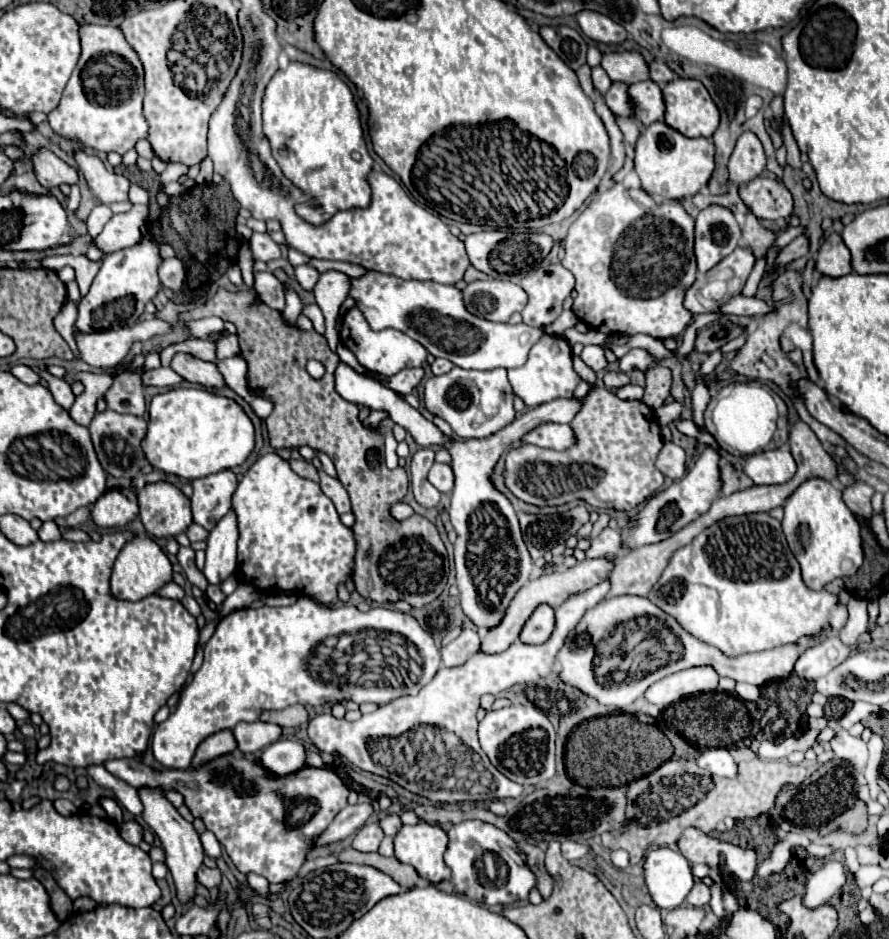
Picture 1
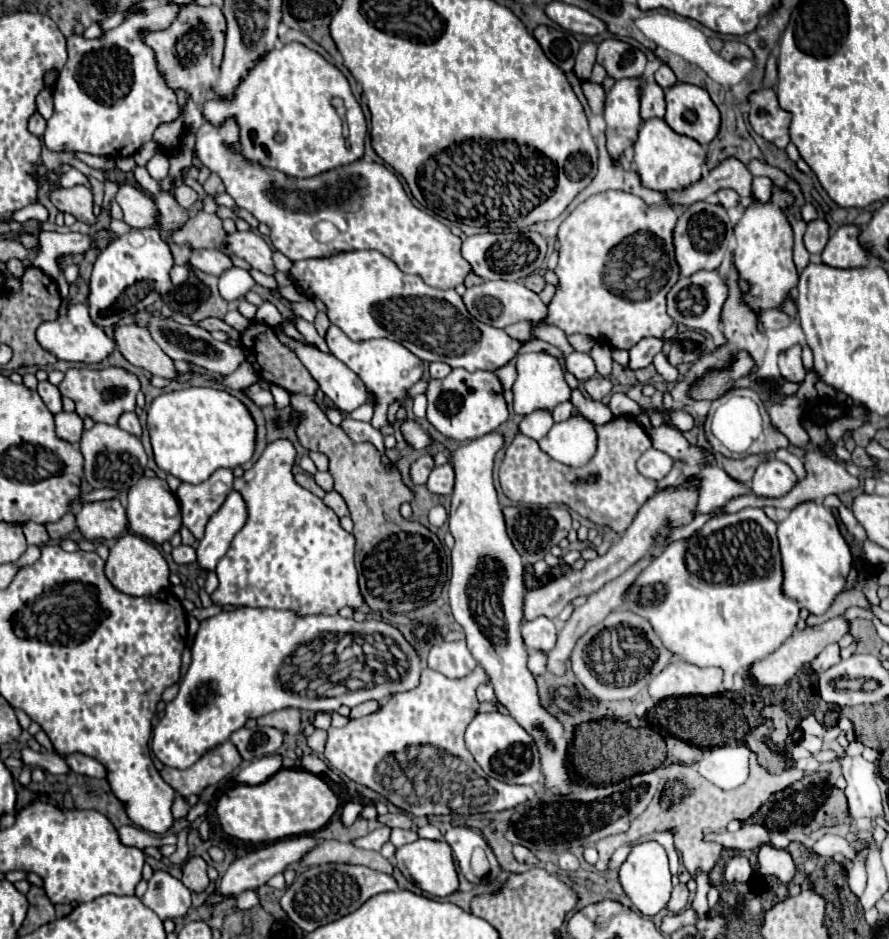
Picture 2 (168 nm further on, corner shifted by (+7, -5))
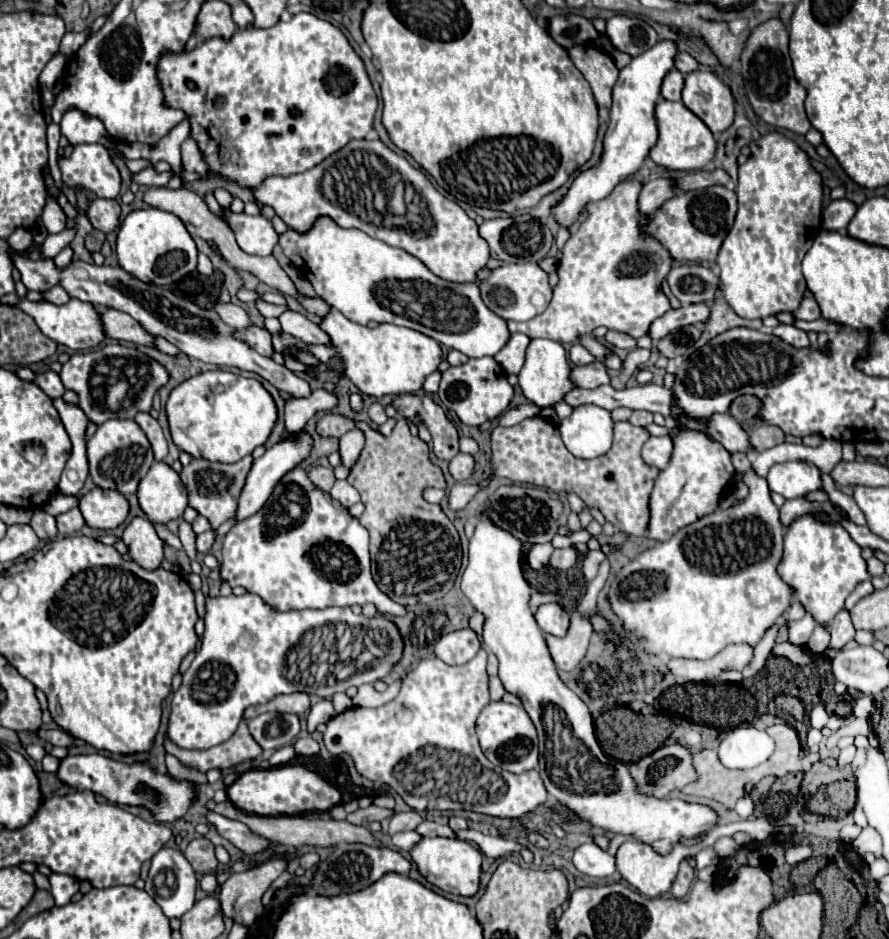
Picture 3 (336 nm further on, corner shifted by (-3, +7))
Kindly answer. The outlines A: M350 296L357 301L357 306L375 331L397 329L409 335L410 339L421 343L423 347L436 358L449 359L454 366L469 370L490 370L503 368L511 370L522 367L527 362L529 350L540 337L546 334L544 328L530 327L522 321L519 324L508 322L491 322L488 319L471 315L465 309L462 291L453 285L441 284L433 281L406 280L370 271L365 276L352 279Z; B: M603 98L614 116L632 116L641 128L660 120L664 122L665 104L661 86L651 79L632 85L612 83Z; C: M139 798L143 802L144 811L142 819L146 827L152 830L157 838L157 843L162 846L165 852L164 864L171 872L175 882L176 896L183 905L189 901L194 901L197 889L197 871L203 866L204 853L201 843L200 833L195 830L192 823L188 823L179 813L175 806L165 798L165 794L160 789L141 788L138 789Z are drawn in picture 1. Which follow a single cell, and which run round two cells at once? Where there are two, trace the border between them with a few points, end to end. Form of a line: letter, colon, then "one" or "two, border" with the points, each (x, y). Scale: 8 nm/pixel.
A: one
B: two, border (628, 85), (627, 96), (632, 115)
C: one

